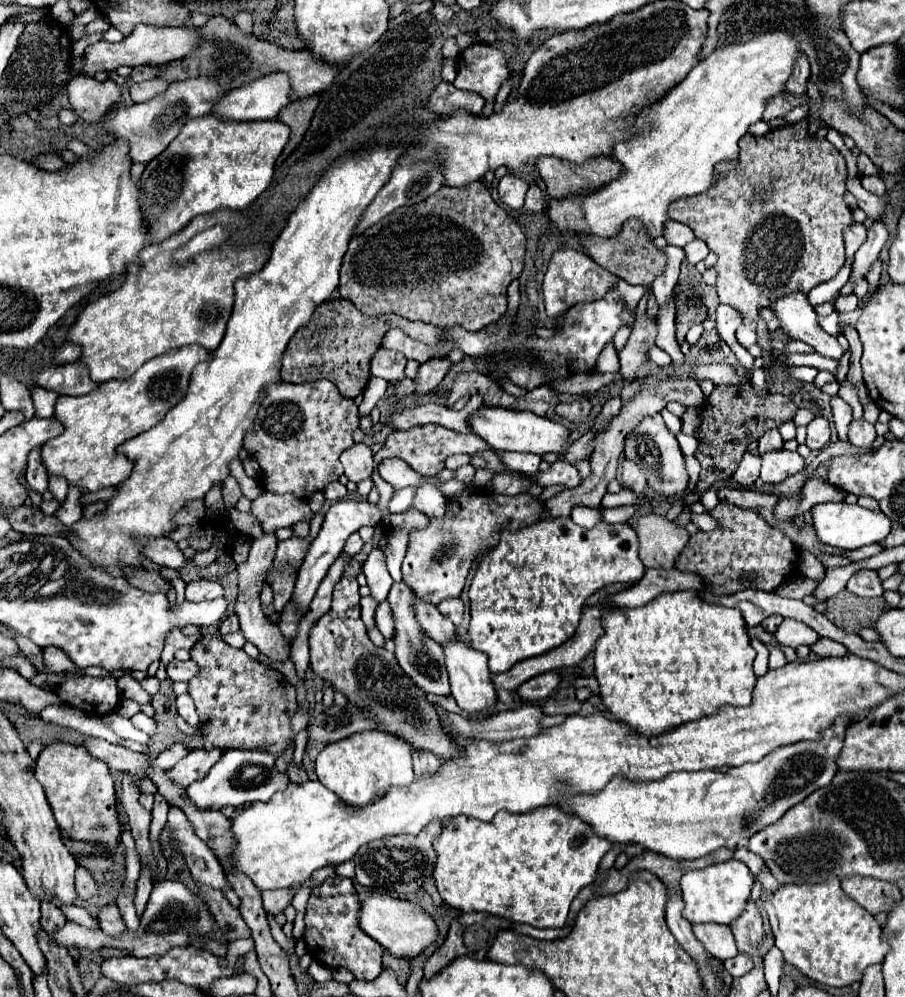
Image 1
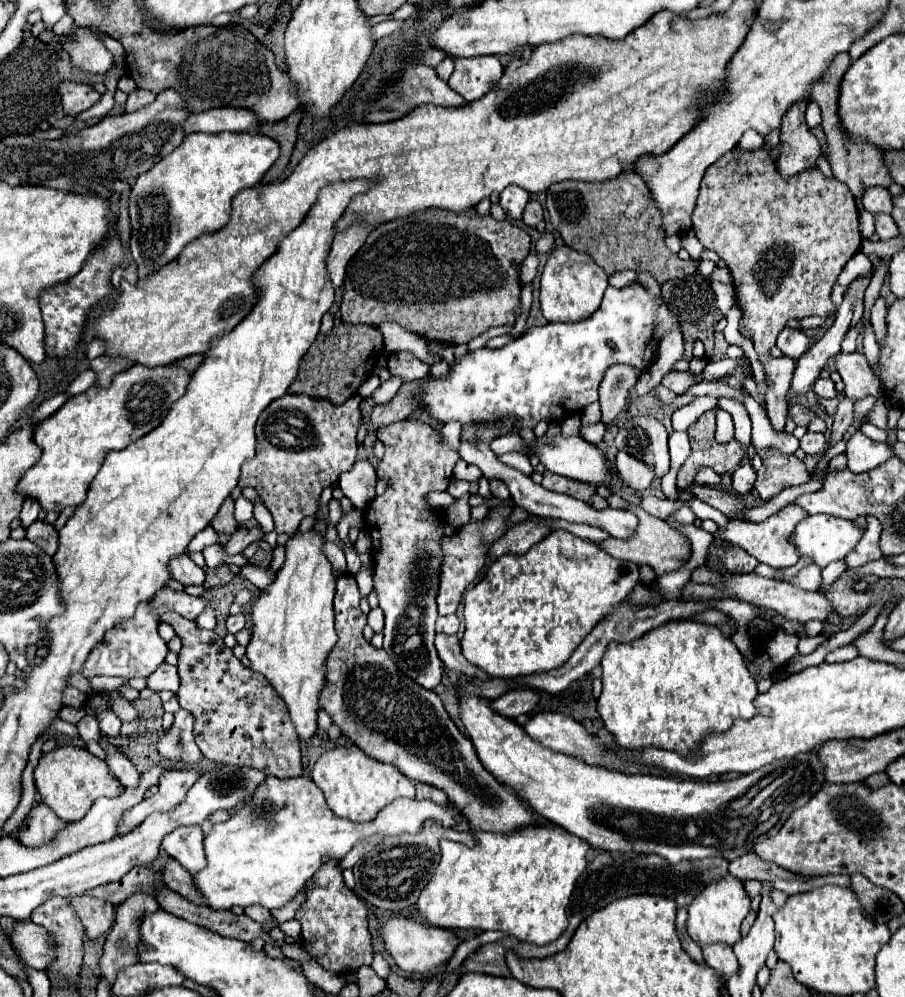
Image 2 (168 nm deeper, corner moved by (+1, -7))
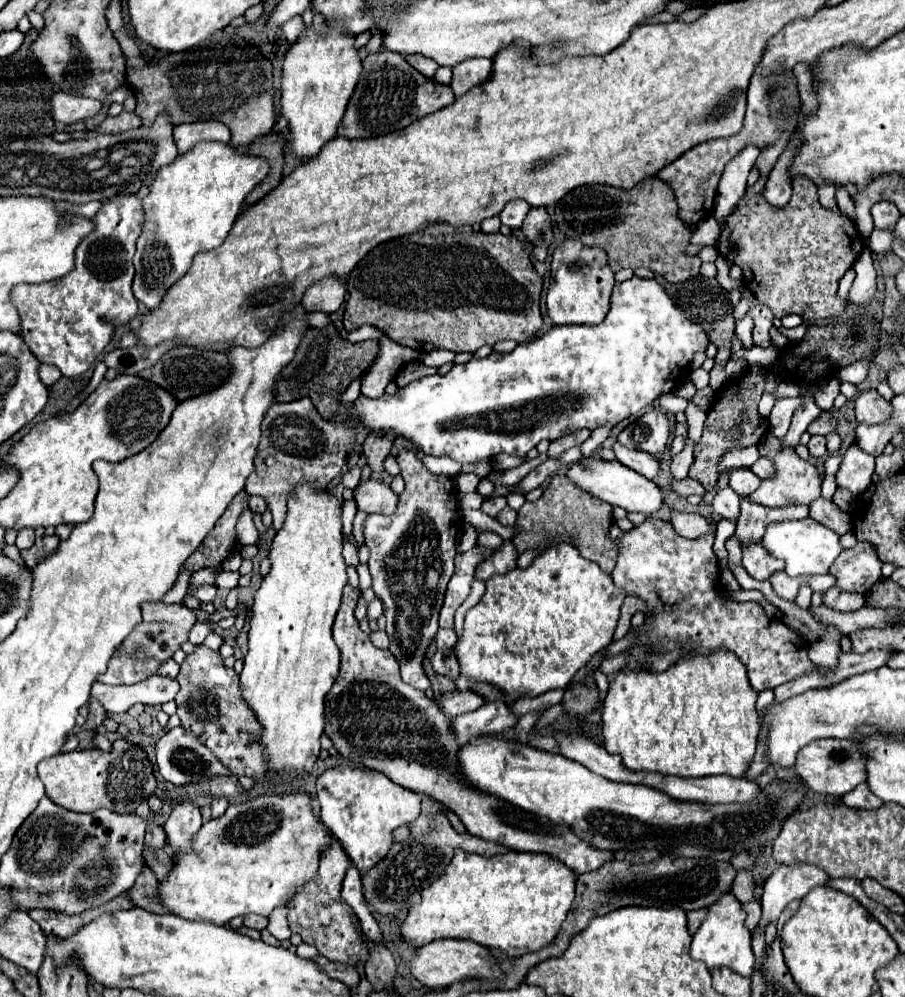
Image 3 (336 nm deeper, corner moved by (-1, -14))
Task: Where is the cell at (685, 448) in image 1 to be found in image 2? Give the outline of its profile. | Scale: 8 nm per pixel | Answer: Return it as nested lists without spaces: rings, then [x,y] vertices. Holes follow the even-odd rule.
[[[700,469],[700,473],[696,475],[696,483],[700,483],[700,485],[716,485],[716,487],[720,487],[720,475],[714,473],[712,469]]]

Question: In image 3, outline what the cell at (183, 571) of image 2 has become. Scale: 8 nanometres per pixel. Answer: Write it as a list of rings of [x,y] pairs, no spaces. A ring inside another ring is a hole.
[[[202,586],[202,588],[192,588],[194,592],[194,598],[198,598],[200,602],[212,602],[214,596],[216,596],[216,586]]]

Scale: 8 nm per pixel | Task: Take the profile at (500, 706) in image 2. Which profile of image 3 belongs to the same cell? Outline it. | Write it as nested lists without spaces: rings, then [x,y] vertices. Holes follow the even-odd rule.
[[[498,700],[498,702],[486,702],[476,712],[454,718],[452,728],[458,736],[458,744],[464,746],[470,742],[470,738],[476,738],[478,734],[500,734],[512,730],[516,722],[518,716],[512,712],[512,706]]]

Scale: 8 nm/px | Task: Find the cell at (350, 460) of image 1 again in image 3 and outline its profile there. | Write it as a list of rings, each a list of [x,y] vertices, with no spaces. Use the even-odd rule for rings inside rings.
[[[376,478],[360,482],[354,488],[354,500],[358,504],[358,510],[364,510],[366,514],[392,514],[398,504],[398,496],[390,490],[390,486],[382,484]]]

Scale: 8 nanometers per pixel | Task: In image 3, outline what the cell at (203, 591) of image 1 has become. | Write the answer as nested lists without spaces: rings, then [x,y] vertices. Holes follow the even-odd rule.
[[[150,602],[142,604],[142,622],[130,632],[130,636],[122,642],[122,650],[126,654],[134,654],[138,658],[154,656],[156,660],[170,660],[172,654],[180,648],[182,642],[186,642],[190,628],[196,622],[194,610],[190,610],[184,604],[164,604],[164,602]]]

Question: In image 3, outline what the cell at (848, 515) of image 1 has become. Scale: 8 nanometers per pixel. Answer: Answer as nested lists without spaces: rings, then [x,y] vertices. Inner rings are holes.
[[[812,518],[804,520],[790,520],[790,522],[778,522],[770,524],[764,534],[764,546],[768,552],[780,560],[786,562],[784,572],[788,576],[818,576],[818,574],[828,574],[830,566],[838,558],[838,554],[844,550],[840,544],[840,536],[832,532],[830,528],[818,524]]]

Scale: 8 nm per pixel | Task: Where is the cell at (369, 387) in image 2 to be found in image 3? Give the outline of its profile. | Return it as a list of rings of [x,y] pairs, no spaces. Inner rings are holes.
[[[382,336],[380,354],[378,354],[376,362],[372,364],[372,368],[362,378],[362,394],[368,398],[380,398],[384,394],[384,388],[398,374],[398,370],[416,358],[418,358],[416,350],[396,344],[388,336]]]

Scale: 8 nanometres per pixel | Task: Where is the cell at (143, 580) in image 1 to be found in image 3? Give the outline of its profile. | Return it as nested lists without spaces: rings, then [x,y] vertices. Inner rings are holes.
[[[198,644],[196,650],[188,654],[182,662],[176,680],[180,682],[176,704],[182,726],[190,728],[196,734],[196,738],[210,752],[214,752],[218,760],[222,760],[230,774],[248,776],[252,780],[266,778],[266,758],[262,752],[262,744],[258,740],[258,736],[262,736],[262,724],[258,724],[258,718],[242,700],[240,678],[232,668],[224,666],[224,658],[220,656],[220,652]]]

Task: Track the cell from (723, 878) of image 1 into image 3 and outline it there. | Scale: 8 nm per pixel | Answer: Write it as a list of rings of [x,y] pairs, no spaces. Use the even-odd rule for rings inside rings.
[[[722,894],[706,914],[706,920],[698,928],[698,932],[692,938],[692,948],[690,956],[694,960],[702,960],[708,968],[718,968],[718,966],[728,966],[734,972],[738,972],[744,978],[752,976],[754,970],[754,954],[750,948],[750,932],[744,926],[746,912],[742,904],[732,896],[732,894]]]

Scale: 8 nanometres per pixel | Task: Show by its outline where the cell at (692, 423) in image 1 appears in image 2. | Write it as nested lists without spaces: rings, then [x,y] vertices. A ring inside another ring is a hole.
[[[716,409],[706,411],[694,425],[690,425],[688,435],[692,443],[692,453],[678,471],[680,489],[686,489],[690,483],[694,483],[694,477],[702,467],[710,467],[718,475],[722,475],[726,471],[734,471],[740,465],[744,457],[740,441],[716,443],[714,427],[716,427]]]

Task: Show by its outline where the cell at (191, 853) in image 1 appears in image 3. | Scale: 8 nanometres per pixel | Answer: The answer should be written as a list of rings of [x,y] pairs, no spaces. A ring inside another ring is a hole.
[[[190,802],[176,804],[174,812],[170,814],[168,822],[164,824],[164,830],[168,836],[168,846],[172,846],[172,850],[176,854],[190,852],[190,844],[200,826],[202,826],[202,816],[200,816],[198,806],[190,804]]]

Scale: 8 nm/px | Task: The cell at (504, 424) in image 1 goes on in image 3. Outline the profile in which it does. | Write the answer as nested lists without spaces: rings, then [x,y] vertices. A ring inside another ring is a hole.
[[[582,458],[568,466],[566,476],[570,482],[578,484],[584,492],[612,504],[620,506],[626,512],[642,512],[642,514],[654,514],[660,510],[664,502],[664,494],[658,490],[658,486],[644,476],[638,476],[634,470],[622,466],[618,460],[598,460],[598,458]]]

